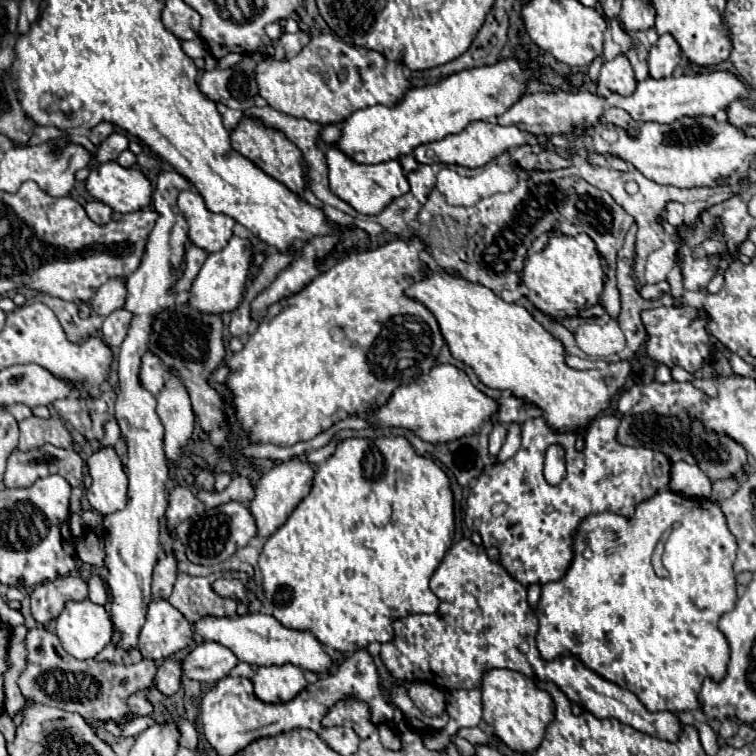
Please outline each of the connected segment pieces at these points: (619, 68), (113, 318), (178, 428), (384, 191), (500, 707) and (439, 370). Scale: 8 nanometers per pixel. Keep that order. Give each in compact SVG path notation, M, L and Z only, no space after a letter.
M617 55L615 59L603 63L596 83L596 93L604 96L609 92L631 95L635 87L637 81L633 77L631 63L625 55Z
M123 307L115 309L111 315L105 317L103 321L103 327L101 327L101 333L103 333L103 339L107 345L115 347L115 345L121 345L127 331L129 331L129 319L133 315L129 315L129 311L125 311Z
M171 373L169 381L165 383L165 389L157 399L157 415L165 427L163 433L165 457L173 463L179 463L183 447L187 445L193 433L195 415L191 411L189 395L175 373Z
M335 145L327 147L327 167L329 167L329 189L343 201L347 201L353 209L365 215L379 215L393 199L405 195L409 191L409 183L403 175L403 167L399 161L385 161L377 165L359 165L351 161L345 153L341 153Z
M489 669L481 679L483 693L483 721L495 729L495 737L499 737L509 749L533 753L547 725L555 719L555 703L545 689L539 689L529 677L511 669Z
M435 365L429 373L417 377L413 383L405 387L397 387L393 397L377 409L375 415L367 417L369 423L377 423L379 427L405 427L415 431L423 441L429 443L447 443L453 439L461 439L465 435L481 431L485 425L495 423L495 413L499 403L485 393L481 393L465 375L465 371L453 365Z

